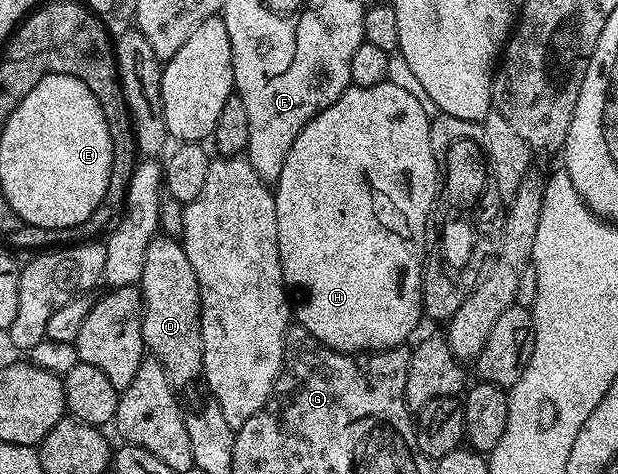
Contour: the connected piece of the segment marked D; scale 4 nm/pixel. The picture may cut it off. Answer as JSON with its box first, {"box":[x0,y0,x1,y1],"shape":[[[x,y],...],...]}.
{"box":[142,235,203,390],"shape":[[[159,235],[148,243],[148,255],[144,259],[142,290],[142,338],[149,356],[158,361],[168,375],[175,390],[203,376],[202,360],[202,304],[196,271],[188,263],[188,255],[182,250],[181,240]]]}

